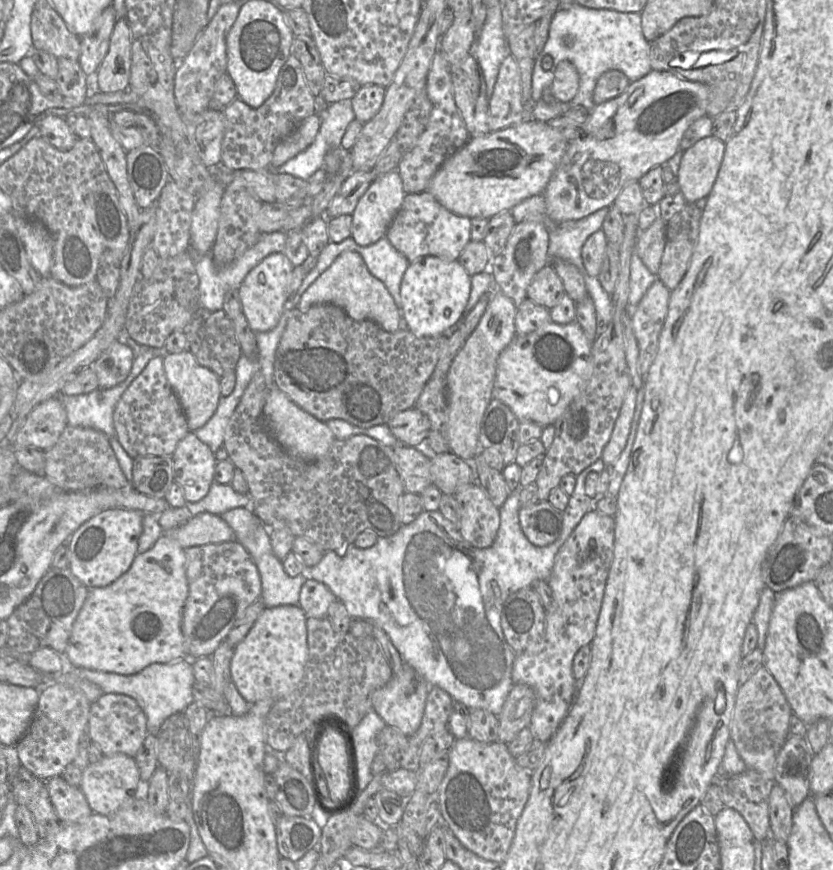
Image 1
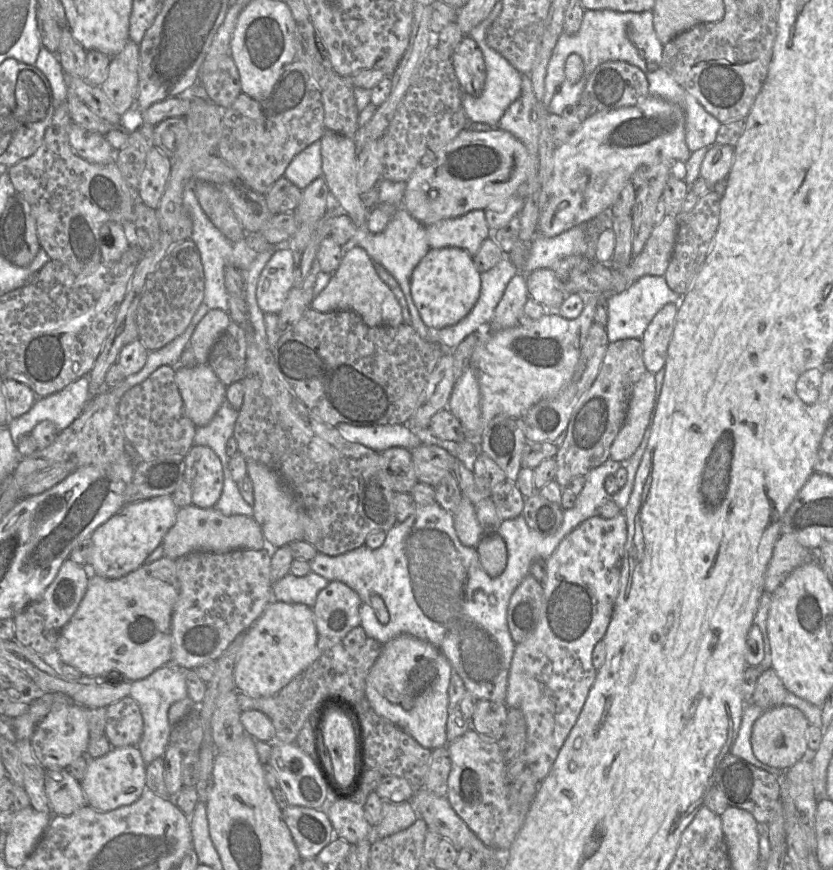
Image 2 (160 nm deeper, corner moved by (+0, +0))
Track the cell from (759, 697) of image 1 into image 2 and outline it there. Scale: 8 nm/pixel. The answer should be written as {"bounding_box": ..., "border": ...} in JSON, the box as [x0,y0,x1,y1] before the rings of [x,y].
{"bounding_box":[751,668,789,710],"border":[[[768,668],[759,676],[751,703],[764,710],[783,705],[783,700],[789,691],[773,668]]]}

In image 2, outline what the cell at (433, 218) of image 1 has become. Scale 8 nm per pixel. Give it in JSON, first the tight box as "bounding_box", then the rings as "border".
{"bounding_box":[425,209,492,257],"border":[[[482,209],[425,226],[431,249],[457,247],[467,251],[472,257],[477,254],[482,243],[492,237],[485,210]]]}

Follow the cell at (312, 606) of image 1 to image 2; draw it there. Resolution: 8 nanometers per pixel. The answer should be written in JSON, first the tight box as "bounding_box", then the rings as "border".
{"bounding_box":[312,581,360,641],"border":[[[329,581],[312,607],[317,632],[320,636],[342,641],[347,633],[360,625],[358,594],[339,581]]]}

